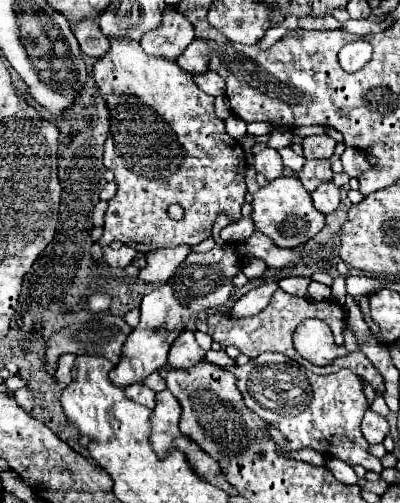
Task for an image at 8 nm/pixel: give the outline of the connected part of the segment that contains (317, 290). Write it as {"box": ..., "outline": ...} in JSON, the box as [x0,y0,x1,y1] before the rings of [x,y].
{"box":[306,280,330,300],"outline":[[[312,280],[310,286],[308,286],[308,294],[306,296],[312,298],[312,300],[330,300],[330,288]]]}

